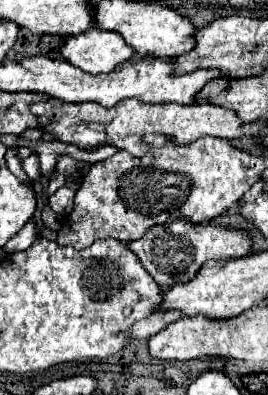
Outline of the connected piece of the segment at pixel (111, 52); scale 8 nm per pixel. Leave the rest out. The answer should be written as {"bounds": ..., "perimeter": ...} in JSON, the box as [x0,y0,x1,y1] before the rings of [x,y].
{"bounds":[59,28,133,74],"perimeter":[[[89,28],[83,34],[67,36],[59,54],[69,64],[89,74],[111,72],[117,64],[131,58],[133,50],[117,32]]]}

